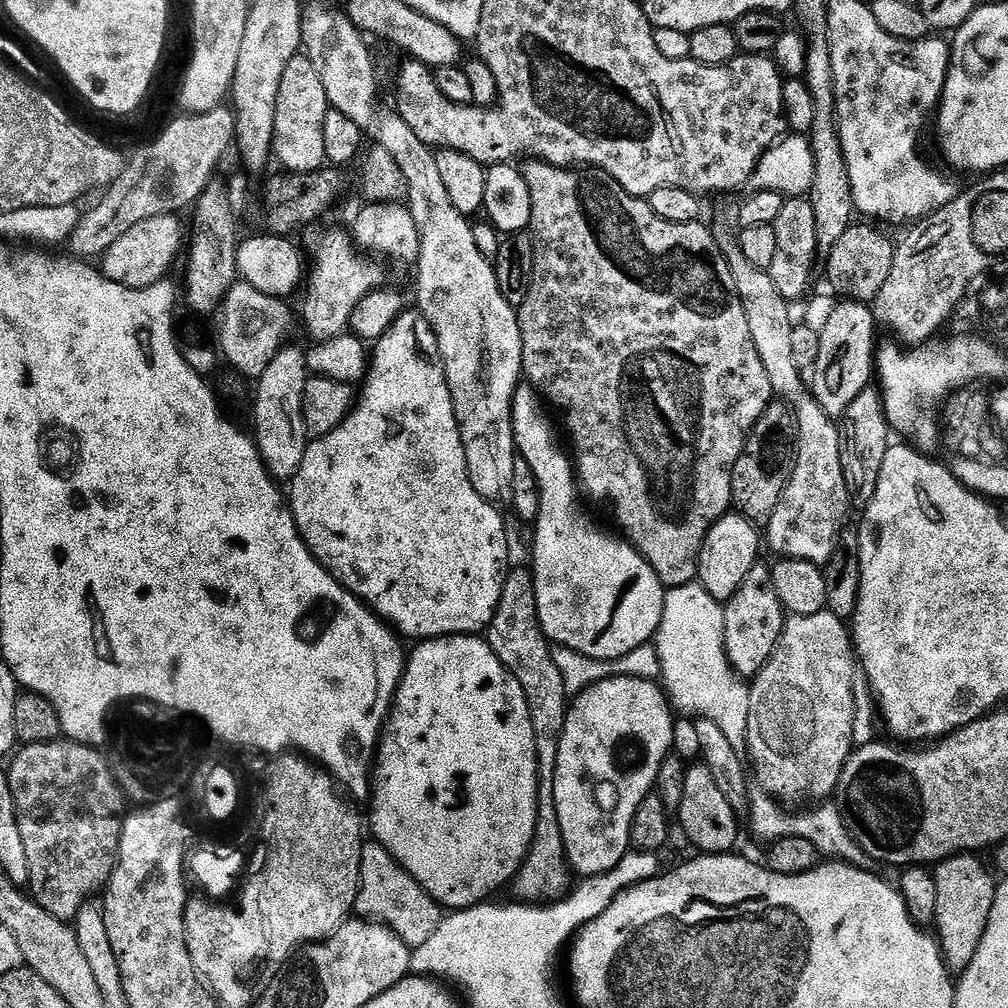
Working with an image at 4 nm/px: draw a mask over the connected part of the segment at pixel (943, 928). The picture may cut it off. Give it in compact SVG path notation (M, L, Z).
M976 854L948 856L934 868L937 882L934 932L938 937L940 953L944 955L944 964L953 974L963 974L970 962L974 962L974 954L978 954L978 946L990 922L990 910L994 910L998 880L988 873L987 866L980 859Z

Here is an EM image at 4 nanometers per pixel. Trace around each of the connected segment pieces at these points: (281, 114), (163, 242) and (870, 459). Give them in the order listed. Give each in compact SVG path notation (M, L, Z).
M298 54L286 66L282 73L282 86L278 86L278 106L276 107L276 121L274 122L274 138L272 150L275 159L280 159L281 169L289 173L294 172L318 172L325 167L326 141L323 137L323 126L326 122L326 114L330 111L330 105L326 98L326 86L322 86L322 78L314 66L314 62L307 54Z
M176 214L150 218L134 226L134 230L122 234L122 238L118 238L118 242L114 242L114 246L110 246L110 250L102 257L104 275L127 288L149 288L165 279L180 252L180 247L182 252L186 244L186 228L184 230L180 225L180 219Z
M869 386L845 412L840 428L842 466L853 509L863 510L870 506L870 502L874 502L878 490L878 474L882 474L882 462L886 462L886 454L893 439L891 436L894 436L894 432L886 418L884 397L879 389Z

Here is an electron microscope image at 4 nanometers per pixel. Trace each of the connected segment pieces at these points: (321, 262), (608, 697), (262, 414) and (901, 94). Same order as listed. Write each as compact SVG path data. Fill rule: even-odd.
M347 231L328 232L316 248L316 265L311 265L308 298L304 304L304 324L313 341L333 340L349 331L354 306L385 283L384 272L353 243Z
M613 675L612 680L599 679L592 687L579 693L571 701L568 709L568 717L564 723L564 733L560 735L560 749L558 750L558 766L554 774L554 802L558 810L558 822L562 830L562 838L564 839L564 848L568 852L568 863L573 873L579 874L581 877L601 876L604 873L612 872L619 863L622 862L625 855L630 851L632 842L632 823L638 814L638 806L642 806L642 802L646 797L653 795L654 789L657 787L658 781L654 779L654 774L660 774L664 769L664 763L669 756L673 755L674 732L676 730L677 717L672 716L674 713L673 705L670 703L665 690L659 683L650 680L639 680L633 676ZM634 732L634 738L638 738L640 742L644 742L646 752L648 752L648 760L646 760L646 770L634 774L634 788L624 786L624 794L608 794L610 790L614 790L612 786L604 786L602 782L578 782L580 776L578 772L582 772L582 764L586 762L596 762L598 766L606 766L608 770L612 770L612 746L618 740L618 736L628 736Z
M285 346L280 349L274 362L266 366L266 370L255 381L256 404L254 420L256 432L254 439L260 456L268 470L280 482L292 479L301 468L305 451L310 443L308 431L305 429L304 400L306 382L310 379L309 359L305 349Z
M870 10L864 12L836 12L829 11L828 14L828 45L830 46L830 58L832 59L832 69L834 70L834 90L836 91L836 128L840 131L840 145L842 146L842 154L846 162L846 170L850 178L850 190L852 191L852 206L857 213L860 212L861 217L867 218L872 222L881 222L885 220L888 224L906 224L911 225L913 222L923 221L925 218L931 217L933 213L937 213L941 208L946 207L948 203L954 202L956 197L962 192L961 186L955 184L948 176L943 176L938 169L932 164L927 164L920 157L920 152L916 147L920 144L920 139L924 136L924 131L929 131L930 121L933 119L934 113L940 107L940 99L944 93L946 86L946 78L948 77L948 67L952 62L952 54L950 44L947 39L935 40L929 38L927 40L899 40L890 34L886 34L886 30L882 30L882 26L878 26L874 14Z

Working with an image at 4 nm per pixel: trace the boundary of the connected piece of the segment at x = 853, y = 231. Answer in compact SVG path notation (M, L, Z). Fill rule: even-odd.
M853 222L827 253L826 274L833 288L831 291L837 297L871 302L878 298L878 290L886 286L886 278L890 278L890 270L894 266L897 245L876 228L879 227L872 222Z

